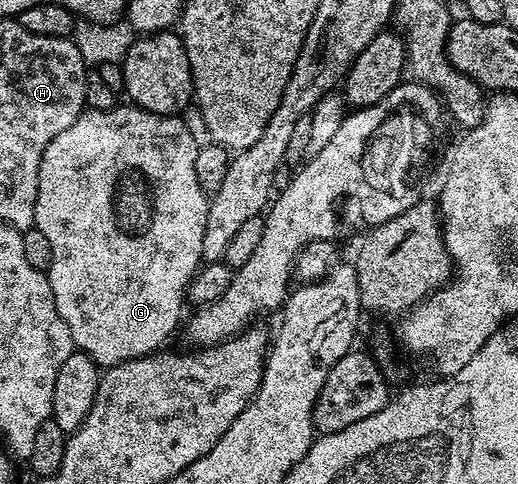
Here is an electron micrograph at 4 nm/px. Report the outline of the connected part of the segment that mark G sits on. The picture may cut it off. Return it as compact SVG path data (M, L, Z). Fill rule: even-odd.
M115 106L96 112L93 110L83 111L82 115L76 118L76 122L72 122L72 126L68 126L68 130L63 130L61 134L56 134L56 138L52 138L52 142L48 142L48 146L42 155L40 162L40 170L38 171L38 189L36 190L36 214L34 215L34 227L38 228L41 233L48 238L49 245L52 246L52 262L48 275L50 285L52 286L52 298L56 302L56 310L60 314L60 318L64 318L64 323L68 325L68 334L72 334L72 342L75 349L84 354L88 354L99 366L109 366L111 364L119 364L125 360L139 360L141 356L149 356L151 352L159 351L163 347L162 344L174 332L174 327L183 319L182 316L182 300L184 304L185 296L188 292L190 279L194 277L194 273L199 271L200 265L203 263L202 247L204 246L204 230L208 226L208 210L210 209L210 201L208 194L203 190L198 182L196 182L196 154L198 153L198 145L193 141L192 135L188 132L188 126L185 125L181 115L161 116L160 114L152 114L148 110L137 106Z

